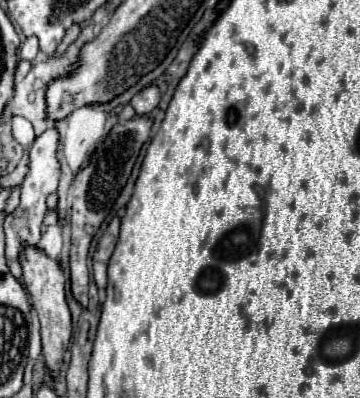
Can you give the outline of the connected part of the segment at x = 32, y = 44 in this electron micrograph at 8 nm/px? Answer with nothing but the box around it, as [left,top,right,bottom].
[20,36,38,62]

